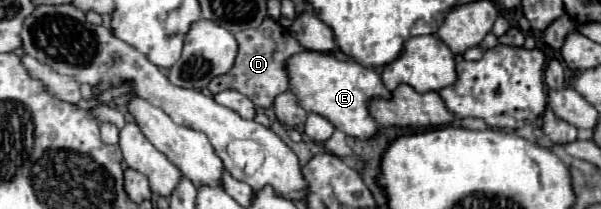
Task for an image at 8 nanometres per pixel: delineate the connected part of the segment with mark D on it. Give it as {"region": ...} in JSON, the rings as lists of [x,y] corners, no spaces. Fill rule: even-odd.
{"region":[[[267,17],[255,29],[245,29],[245,31],[235,33],[235,39],[237,39],[237,45],[239,45],[237,59],[227,73],[215,77],[209,83],[209,91],[215,95],[215,93],[225,91],[225,89],[235,89],[241,95],[249,97],[257,109],[267,109],[267,107],[273,105],[273,99],[279,93],[289,89],[285,59],[291,57],[293,53],[303,51],[303,47],[299,45],[299,41],[295,41],[295,37],[291,37],[291,33],[287,33],[285,27],[281,27],[271,17]]]}

